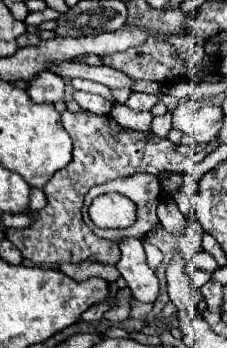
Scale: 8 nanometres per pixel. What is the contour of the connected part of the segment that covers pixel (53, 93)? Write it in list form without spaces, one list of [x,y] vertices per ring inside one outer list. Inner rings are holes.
[[[42,72],[28,82],[26,94],[32,102],[56,102],[64,96],[64,82],[52,72]]]

